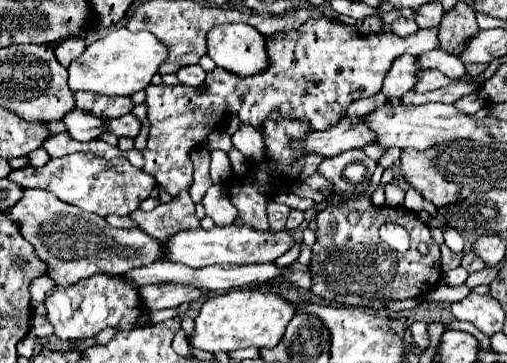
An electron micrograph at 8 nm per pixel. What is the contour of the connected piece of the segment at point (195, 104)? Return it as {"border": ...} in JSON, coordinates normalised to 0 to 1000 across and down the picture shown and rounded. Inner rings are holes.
{"border":[[[613,50],[586,83],[570,83],[558,94],[538,94],[523,99],[523,143],[531,154],[531,182],[527,193],[499,204],[499,209],[467,209],[452,193],[424,187],[408,198],[408,215],[400,226],[400,248],[377,242],[377,237],[329,237],[329,231],[294,231],[286,242],[286,287],[290,287],[290,325],[298,336],[294,380],[290,380],[290,408],[282,413],[286,457],[282,474],[298,479],[310,507],[345,551],[357,529],[373,523],[381,507],[381,452],[377,452],[377,413],[385,402],[404,397],[408,375],[420,358],[444,353],[444,336],[452,320],[471,320],[475,336],[495,342],[499,353],[515,358],[523,331],[546,309],[550,320],[566,331],[594,331],[609,336],[613,358],[645,358],[661,342],[673,336],[684,314],[684,292],[716,264],[736,264],[751,248],[759,204],[767,198],[767,182],[775,176],[779,160],[791,149],[834,149],[842,138],[854,138],[866,127],[862,110],[862,77],[830,77],[822,94],[807,105],[783,105],[771,88],[755,94],[732,94],[724,105],[712,105],[696,72],[677,66],[677,61],[653,61],[649,50]]]}

